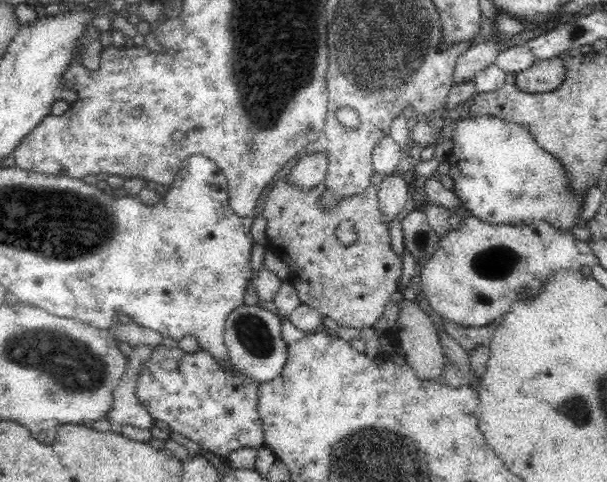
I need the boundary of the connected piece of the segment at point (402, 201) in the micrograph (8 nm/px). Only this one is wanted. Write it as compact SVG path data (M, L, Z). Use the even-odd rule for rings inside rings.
M395 174L383 177L382 185L378 191L379 209L381 217L387 228L395 221L399 214L408 206L408 182Z

